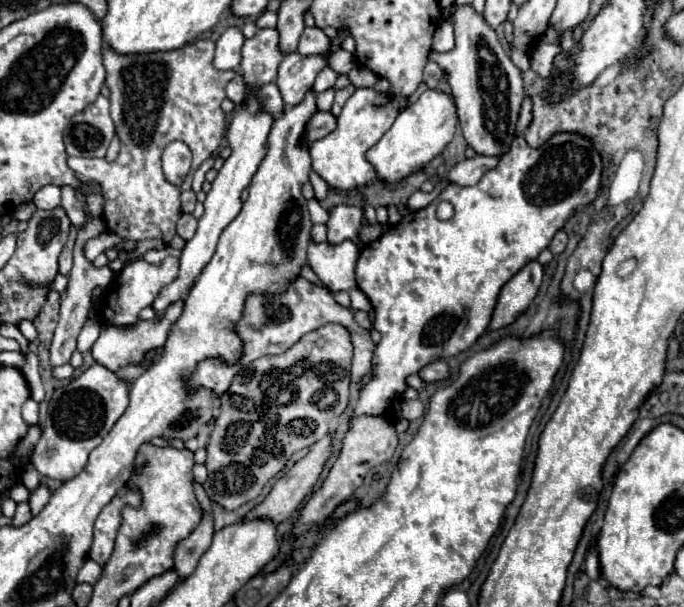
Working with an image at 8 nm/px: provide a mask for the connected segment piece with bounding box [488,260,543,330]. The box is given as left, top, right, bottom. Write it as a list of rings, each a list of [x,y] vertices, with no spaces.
[[[532,260],[504,284],[488,326],[490,330],[500,330],[512,324],[516,316],[520,316],[532,304],[542,284],[542,268],[536,260]]]

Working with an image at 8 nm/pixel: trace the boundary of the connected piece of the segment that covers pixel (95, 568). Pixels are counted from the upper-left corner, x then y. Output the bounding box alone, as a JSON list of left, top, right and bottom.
[76,558,100,584]

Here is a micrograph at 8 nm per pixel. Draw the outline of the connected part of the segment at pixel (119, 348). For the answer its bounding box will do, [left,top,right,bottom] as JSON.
[92,288,190,372]

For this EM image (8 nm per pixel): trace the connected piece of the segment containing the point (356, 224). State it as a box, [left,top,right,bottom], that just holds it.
[328,206,362,244]

